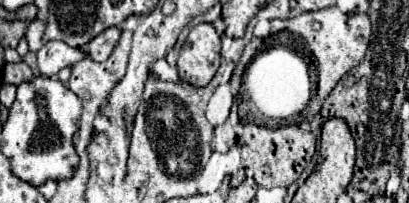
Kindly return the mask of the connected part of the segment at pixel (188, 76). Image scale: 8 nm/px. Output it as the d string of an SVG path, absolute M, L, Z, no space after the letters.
M198 24L190 30L180 56L178 74L180 80L192 86L206 86L220 66L220 36L212 24Z

